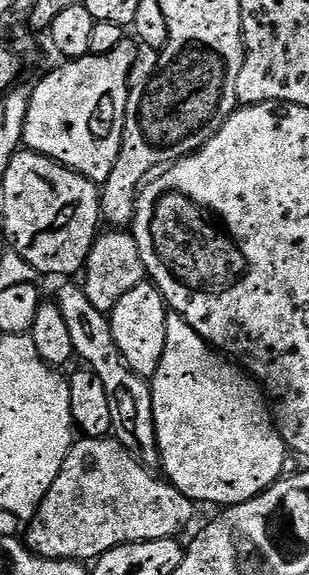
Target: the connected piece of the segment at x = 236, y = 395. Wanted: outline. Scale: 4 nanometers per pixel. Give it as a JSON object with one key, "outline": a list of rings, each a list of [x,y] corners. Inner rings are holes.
{"outline":[[[169,312],[166,319],[166,351],[162,351],[162,363],[158,363],[158,371],[151,377],[150,384],[152,387],[152,410],[156,424],[156,446],[160,452],[159,468],[164,469],[163,476],[183,497],[188,497],[201,506],[241,505],[254,499],[262,491],[266,491],[275,481],[281,480],[282,474],[285,472],[285,470],[283,471],[284,460],[290,457],[290,453],[284,444],[282,435],[276,430],[276,422],[263,388],[243,368],[237,367],[227,356],[221,355],[213,349],[208,342],[202,339],[202,335],[198,335],[198,331],[194,331],[194,327],[190,327],[190,323],[186,323],[186,319],[182,319],[174,312]]]}

